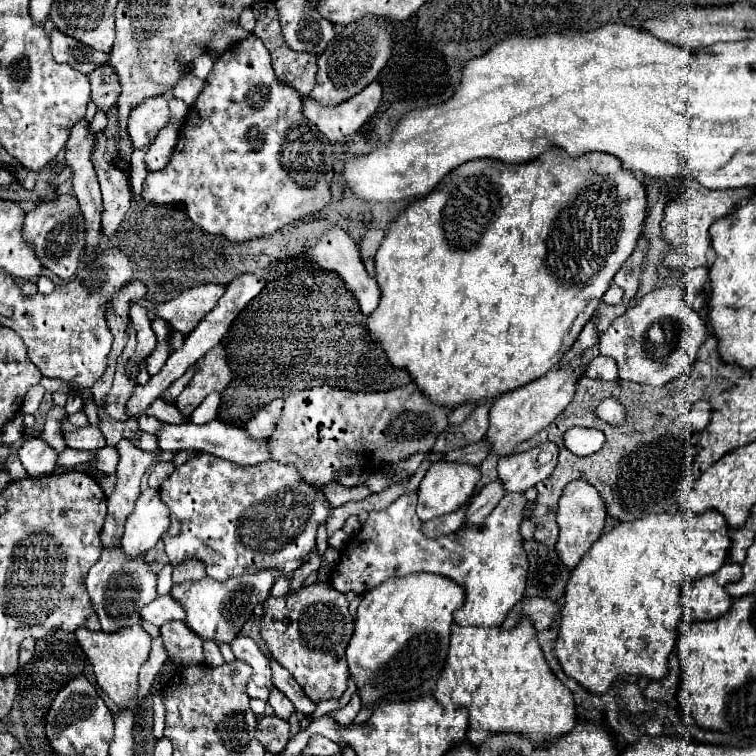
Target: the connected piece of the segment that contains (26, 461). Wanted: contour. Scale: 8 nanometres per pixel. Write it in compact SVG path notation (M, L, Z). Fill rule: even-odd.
M31 438L23 442L23 446L19 448L19 460L23 468L29 472L29 476L41 478L55 470L57 452L49 448L45 442L41 442L39 438Z

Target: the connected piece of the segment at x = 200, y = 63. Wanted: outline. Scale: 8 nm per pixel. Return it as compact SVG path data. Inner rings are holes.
M203 54L203 56L199 56L199 58L191 64L191 72L193 72L195 76L199 76L199 78L207 78L209 72L211 72L211 68L213 68L213 64L215 64L215 56Z

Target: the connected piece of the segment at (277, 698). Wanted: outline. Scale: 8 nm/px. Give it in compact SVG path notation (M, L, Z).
M273 690L273 692L271 692L271 696L269 696L269 704L271 704L275 716L285 718L285 720L289 720L291 714L295 712L293 704L291 704L291 702L289 702L289 700L279 692L279 690Z

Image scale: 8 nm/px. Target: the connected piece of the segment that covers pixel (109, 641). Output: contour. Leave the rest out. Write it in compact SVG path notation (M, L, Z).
M137 624L131 628L123 628L113 634L105 632L91 632L85 628L79 628L75 632L75 640L83 648L85 656L93 664L95 680L99 688L115 702L115 706L123 710L131 710L135 716L139 716L141 702L135 700L137 690L139 690L139 668L145 664L149 650L151 650L151 636Z

